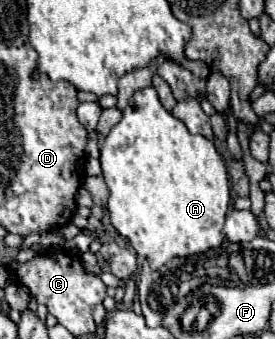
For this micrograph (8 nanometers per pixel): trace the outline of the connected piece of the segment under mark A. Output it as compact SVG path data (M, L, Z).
M154 87L138 89L124 117L110 129L100 147L102 175L110 191L108 211L116 231L128 239L140 257L150 259L152 269L160 269L172 257L188 257L218 247L224 241L222 225L230 207L230 185L224 159L218 155L214 143L204 135L192 135L186 125L166 111Z

